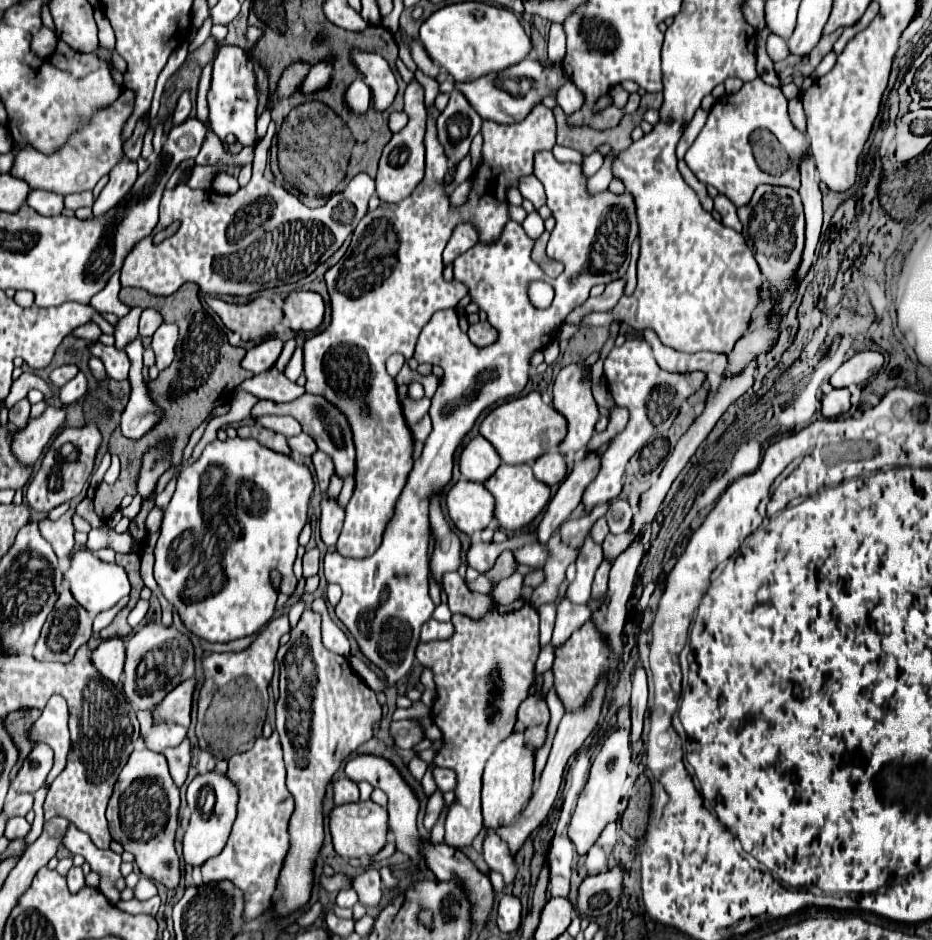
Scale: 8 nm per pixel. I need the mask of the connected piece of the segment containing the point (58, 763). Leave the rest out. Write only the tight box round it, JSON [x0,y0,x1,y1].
[31,695,71,787]

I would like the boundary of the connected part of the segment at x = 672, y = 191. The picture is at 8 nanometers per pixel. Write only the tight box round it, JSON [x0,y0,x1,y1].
[583,123,761,353]

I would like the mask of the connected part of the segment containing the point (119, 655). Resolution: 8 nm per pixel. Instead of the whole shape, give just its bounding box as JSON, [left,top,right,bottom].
[91,639,125,689]

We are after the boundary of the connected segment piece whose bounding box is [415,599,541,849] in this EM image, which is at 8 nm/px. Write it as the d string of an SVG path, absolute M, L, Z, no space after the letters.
M517 599L513 603L511 613L499 613L503 605L493 603L493 607L485 613L481 619L471 619L467 615L453 615L451 623L455 625L455 633L451 639L429 641L429 643L419 643L416 649L416 657L423 667L431 667L435 673L435 686L437 689L437 699L431 707L431 718L435 725L443 733L443 745L437 751L433 763L437 767L453 769L457 773L457 785L453 789L455 801L449 805L447 821L445 821L445 843L451 847L463 847L471 845L475 835L483 827L483 817L481 817L481 775L485 761L493 753L499 741L503 741L515 727L517 721L517 709L523 699L529 697L529 689L535 681L535 661L539 655L539 615L533 605L529 605L523 599Z

